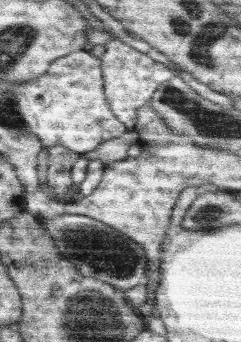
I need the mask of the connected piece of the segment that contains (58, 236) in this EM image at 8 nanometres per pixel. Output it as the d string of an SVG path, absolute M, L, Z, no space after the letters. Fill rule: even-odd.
M64 214L45 218L41 227L54 240L58 253L78 269L84 277L94 277L120 291L132 289L143 283L148 259L144 249L116 229L84 215Z

